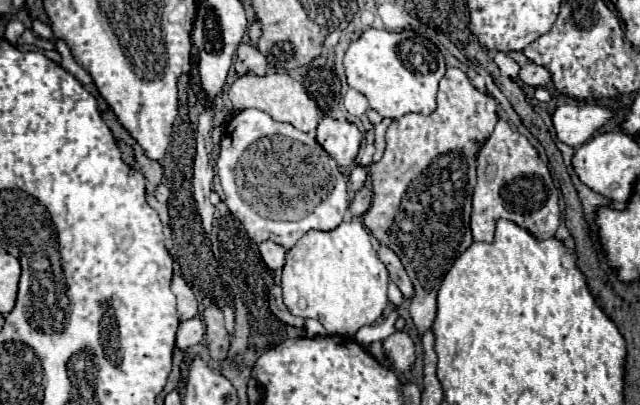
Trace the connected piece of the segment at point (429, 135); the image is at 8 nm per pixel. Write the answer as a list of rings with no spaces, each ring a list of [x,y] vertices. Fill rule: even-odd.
[[[448,68],[444,78],[440,80],[438,108],[428,116],[406,114],[398,120],[392,120],[386,132],[386,150],[382,160],[368,166],[368,176],[372,180],[372,204],[362,220],[378,242],[386,244],[398,254],[414,284],[410,316],[420,340],[432,328],[432,322],[436,318],[436,294],[442,276],[450,270],[450,264],[454,264],[454,260],[472,244],[470,206],[472,188],[476,184],[476,154],[490,138],[498,122],[496,108],[496,100],[490,94],[476,90],[470,84],[466,72],[462,72],[460,68]],[[416,178],[420,178],[420,186],[412,186]]]

